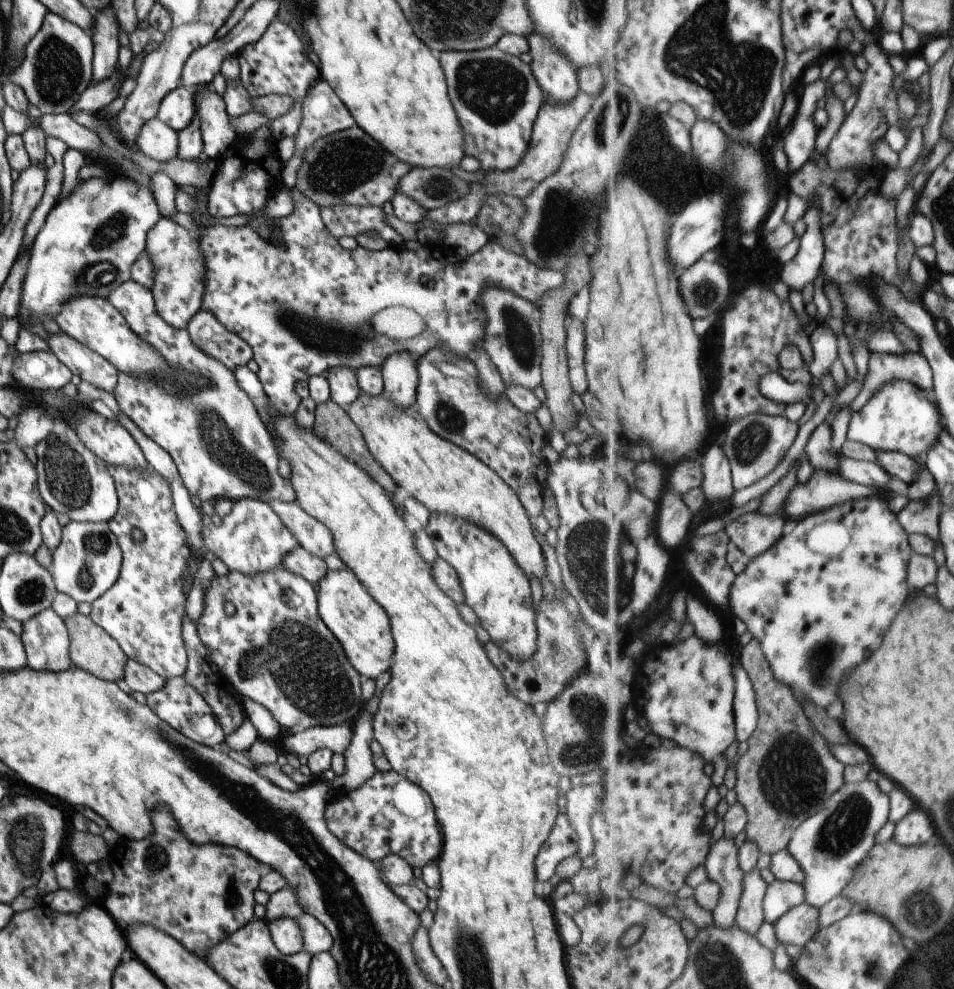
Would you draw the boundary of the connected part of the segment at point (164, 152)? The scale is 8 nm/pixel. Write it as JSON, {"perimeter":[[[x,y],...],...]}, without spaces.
{"perimeter":[[[155,116],[139,127],[134,143],[147,158],[165,162],[178,154],[177,133]]]}

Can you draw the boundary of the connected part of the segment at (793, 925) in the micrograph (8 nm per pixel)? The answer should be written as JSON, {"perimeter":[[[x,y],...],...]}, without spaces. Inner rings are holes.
{"perimeter":[[[805,901],[788,910],[774,927],[782,943],[805,946],[821,930],[820,910]]]}

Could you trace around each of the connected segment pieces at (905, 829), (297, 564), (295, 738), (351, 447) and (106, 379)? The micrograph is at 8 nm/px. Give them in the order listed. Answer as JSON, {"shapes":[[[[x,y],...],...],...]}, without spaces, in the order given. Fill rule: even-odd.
{"shapes":[[[[915,808],[896,824],[894,839],[900,845],[913,846],[929,842],[935,836],[935,826],[925,810]]],[[[295,545],[294,549],[282,558],[281,566],[294,575],[302,576],[313,587],[319,582],[320,578],[324,578],[328,569],[322,558],[307,552],[301,545]]],[[[351,723],[327,726],[310,726],[296,730],[282,740],[287,754],[308,757],[319,749],[327,749],[332,753],[342,754],[351,740]]],[[[327,399],[324,403],[316,405],[314,410],[314,421],[311,430],[326,443],[329,443],[333,449],[339,451],[344,457],[352,460],[357,466],[360,466],[385,492],[387,496],[391,496],[393,488],[395,488],[394,480],[383,470],[383,467],[371,456],[359,429],[355,423],[349,418],[345,408],[337,406],[331,399]]],[[[65,333],[48,334],[47,340],[51,351],[80,380],[85,380],[97,387],[111,392],[117,380],[117,370],[95,351],[68,337]]]]}

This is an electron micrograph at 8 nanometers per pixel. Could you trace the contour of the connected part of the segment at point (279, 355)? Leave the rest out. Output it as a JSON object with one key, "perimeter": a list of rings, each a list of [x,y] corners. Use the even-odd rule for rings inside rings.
{"perimeter":[[[200,189],[203,195],[200,198],[194,199],[198,202],[198,212],[189,217],[193,218],[197,226],[203,230],[203,238],[198,239],[198,245],[204,256],[204,265],[206,273],[204,276],[204,293],[200,308],[203,311],[211,313],[229,332],[236,334],[243,342],[249,345],[252,350],[252,359],[256,362],[258,370],[257,378],[261,383],[263,392],[266,394],[267,400],[271,402],[273,410],[278,415],[292,415],[298,404],[300,396],[294,391],[294,384],[297,381],[306,381],[310,376],[323,375],[327,369],[334,369],[336,366],[346,366],[357,370],[359,367],[381,366],[384,358],[391,353],[399,351],[411,352],[413,356],[421,358],[421,354],[427,349],[435,347],[447,349],[448,353],[455,353],[457,357],[469,359],[470,352],[474,351],[475,347],[482,344],[482,336],[484,333],[484,324],[486,317],[482,312],[482,307],[478,300],[478,292],[487,285],[495,285],[504,289],[509,289],[517,296],[528,300],[538,308],[538,300],[542,297],[546,290],[557,289],[562,285],[564,278],[559,270],[538,268],[532,262],[529,262],[524,257],[517,256],[511,251],[505,250],[497,243],[485,243],[477,252],[472,255],[460,257],[450,247],[435,244],[425,243],[417,251],[407,250],[403,244],[399,248],[387,246],[379,251],[369,251],[357,245],[353,250],[345,250],[337,243],[336,238],[329,234],[320,217],[320,208],[309,198],[304,197],[299,189],[290,189],[293,202],[292,212],[284,217],[279,217],[277,220],[278,228],[276,230],[276,238],[282,241],[282,245],[274,245],[266,241],[255,229],[249,225],[240,227],[226,227],[213,224],[213,222],[199,222],[199,210],[203,214],[208,214],[206,210],[206,194],[207,190]]]}

